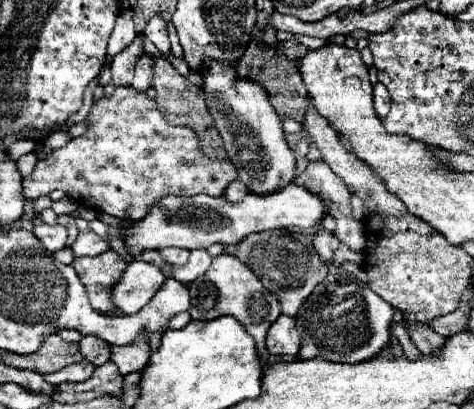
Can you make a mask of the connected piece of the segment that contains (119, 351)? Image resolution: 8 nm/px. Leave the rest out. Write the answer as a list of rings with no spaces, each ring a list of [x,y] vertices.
[[[136,340],[128,346],[112,346],[112,362],[118,366],[120,374],[128,374],[128,372],[136,372],[136,370],[144,370],[150,358],[150,350],[148,350],[148,342],[146,340]]]

